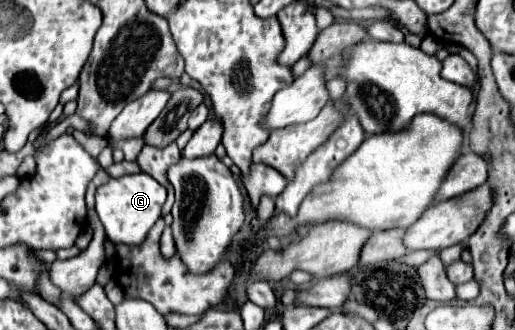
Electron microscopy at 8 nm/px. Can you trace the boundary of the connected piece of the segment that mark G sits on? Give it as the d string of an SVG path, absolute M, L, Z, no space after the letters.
M144 173L110 179L108 183L96 189L96 213L106 229L106 237L112 243L140 245L146 239L152 225L158 221L164 201L166 201L166 187L156 183L156 179Z

